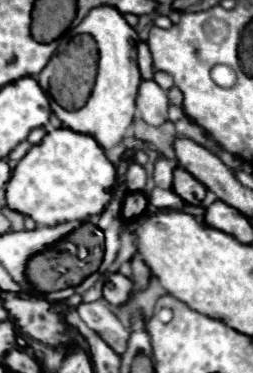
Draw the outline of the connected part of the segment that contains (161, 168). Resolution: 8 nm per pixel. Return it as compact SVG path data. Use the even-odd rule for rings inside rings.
M157 160L157 164L155 164L155 184L159 188L171 188L171 184L173 184L173 164L169 164L169 160Z

